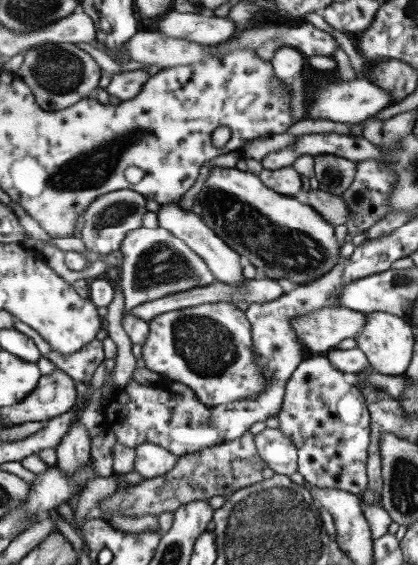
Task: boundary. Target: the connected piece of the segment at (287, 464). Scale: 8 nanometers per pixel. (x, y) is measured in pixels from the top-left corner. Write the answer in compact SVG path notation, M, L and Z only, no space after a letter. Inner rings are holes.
M266 428L260 434L253 435L253 440L257 454L273 472L287 476L297 472L297 448L281 430Z

